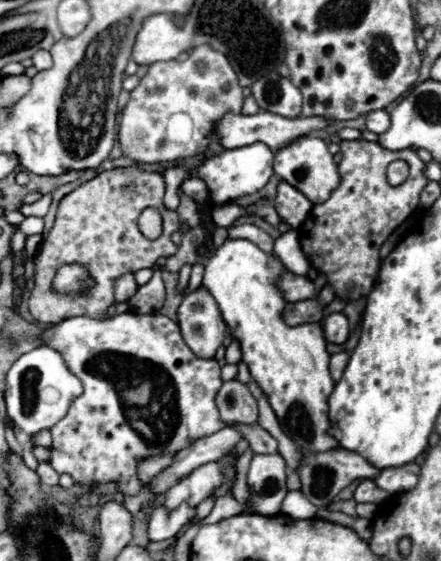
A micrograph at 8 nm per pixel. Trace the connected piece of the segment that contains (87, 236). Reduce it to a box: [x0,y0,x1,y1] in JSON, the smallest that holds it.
[30,167,180,323]

